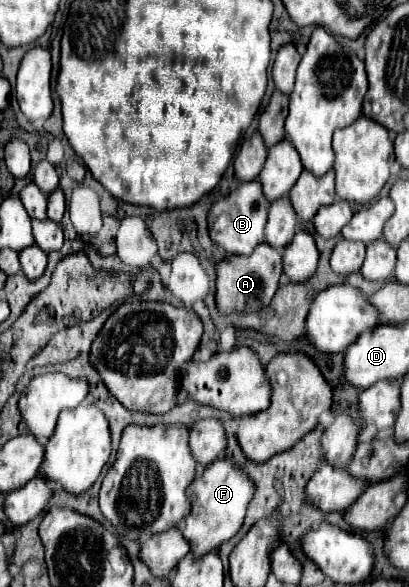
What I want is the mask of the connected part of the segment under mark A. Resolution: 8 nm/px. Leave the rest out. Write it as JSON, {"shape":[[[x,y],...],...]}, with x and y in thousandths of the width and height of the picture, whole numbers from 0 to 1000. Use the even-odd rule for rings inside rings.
{"shape":[[[641,412],[621,422],[611,436],[553,436],[528,450],[528,525],[543,538],[553,535],[611,535],[650,525],[680,494],[680,477],[689,467],[689,433],[685,426]]]}

